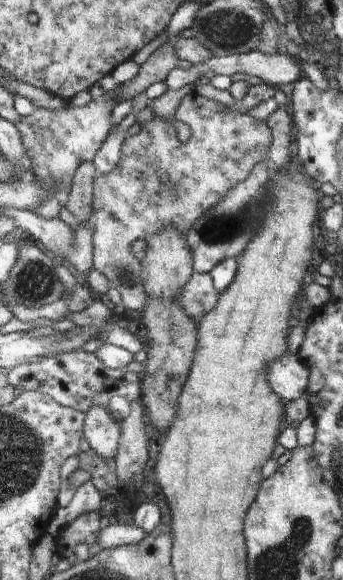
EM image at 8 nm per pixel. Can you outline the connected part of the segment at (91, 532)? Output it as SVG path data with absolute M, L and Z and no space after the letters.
M100 510L85 512L70 524L65 524L64 528L60 528L60 532L58 532L60 544L58 546L66 546L69 550L68 554L62 558L67 558L71 563L76 562L73 549L78 544L88 544L88 546L96 544L98 532L101 530L100 519Z

